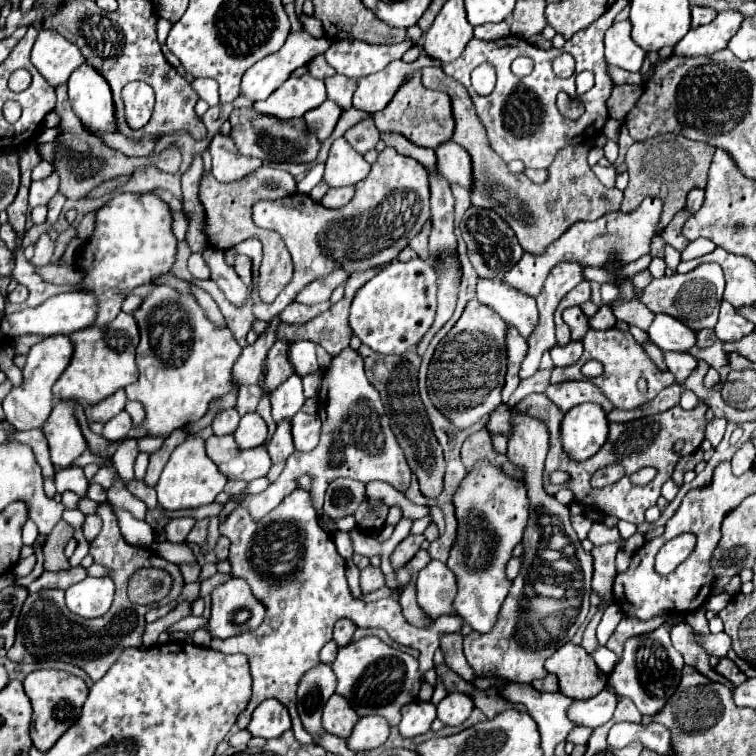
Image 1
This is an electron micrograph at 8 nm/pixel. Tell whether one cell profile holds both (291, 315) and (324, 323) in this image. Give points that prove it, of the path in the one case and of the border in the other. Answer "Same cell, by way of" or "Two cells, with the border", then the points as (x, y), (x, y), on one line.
Two cells, with the border (280, 322), (292, 325), (304, 324), (307, 323), (309, 320), (316, 318), (317, 316), (319, 316), (319, 314), (326, 312), (332, 305)

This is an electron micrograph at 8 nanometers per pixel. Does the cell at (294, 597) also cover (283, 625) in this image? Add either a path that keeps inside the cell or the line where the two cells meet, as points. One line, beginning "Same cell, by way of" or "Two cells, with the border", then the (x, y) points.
Same cell, by way of (290, 612)

